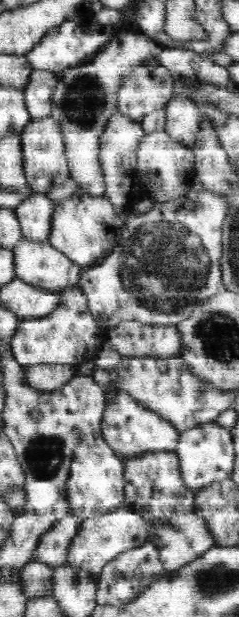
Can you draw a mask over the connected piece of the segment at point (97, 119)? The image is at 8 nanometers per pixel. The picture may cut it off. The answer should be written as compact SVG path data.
M124 32L112 39L93 60L65 69L52 96L50 118L60 123L70 178L81 184L85 194L101 196L106 192L100 163L100 138L109 118L118 111L118 91L135 66L162 50L157 43L139 32Z

